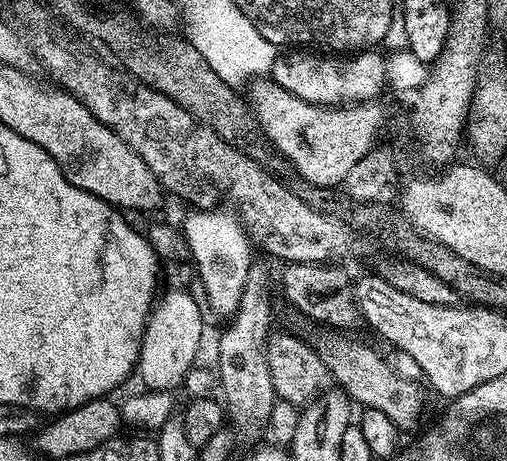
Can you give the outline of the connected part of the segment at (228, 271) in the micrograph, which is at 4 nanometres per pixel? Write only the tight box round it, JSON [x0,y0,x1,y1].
[183,209,255,317]

